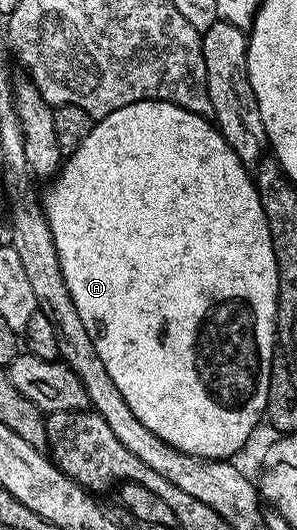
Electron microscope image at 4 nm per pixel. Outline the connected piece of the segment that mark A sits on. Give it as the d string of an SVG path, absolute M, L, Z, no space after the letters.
M145 100L124 106L120 110L112 110L112 114L101 117L95 123L94 129L80 142L80 146L75 152L69 153L62 161L62 167L58 169L56 175L49 181L50 189L41 197L40 205L42 213L46 216L46 222L52 232L56 254L60 270L64 276L64 282L68 288L68 294L72 296L72 302L76 306L77 313L80 314L80 322L84 322L84 330L88 330L88 338L92 338L92 346L96 346L96 354L100 354L100 362L104 362L104 367L108 369L108 378L116 382L116 390L120 390L124 402L128 402L128 410L156 434L168 446L180 450L184 454L199 456L202 460L230 460L245 446L250 440L250 435L266 414L266 403L268 402L268 382L270 381L270 364L276 355L276 325L278 322L278 263L276 254L272 246L272 234L268 230L268 218L264 218L264 206L260 206L260 194L258 187L254 184L254 177L251 169L236 158L236 150L224 142L224 138L218 133L217 127L207 117L200 114L192 114L175 104L160 102L159 100Z

